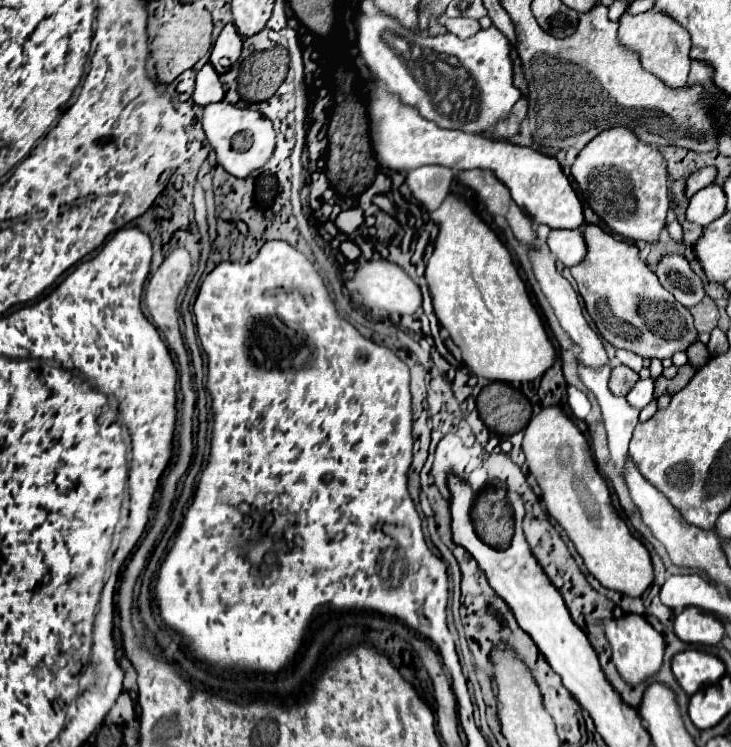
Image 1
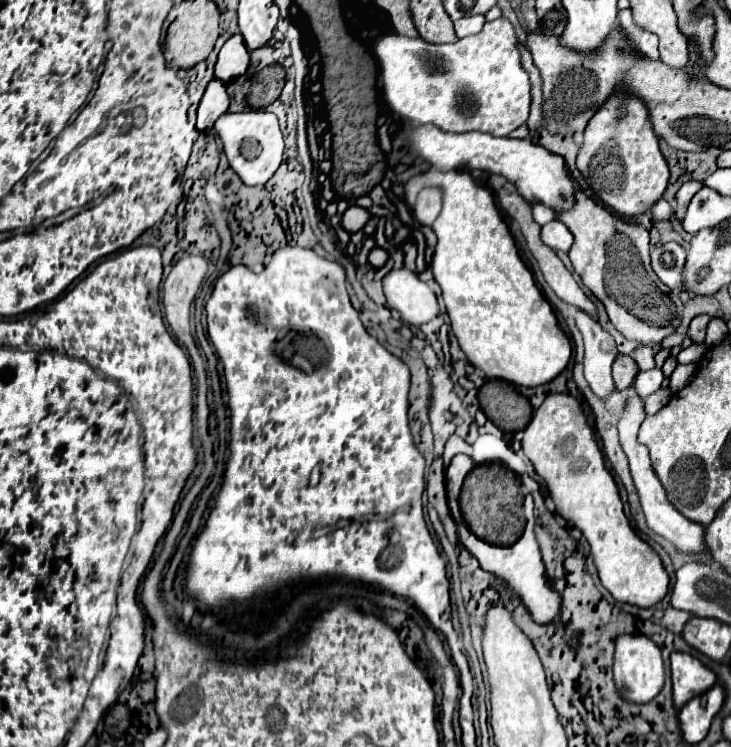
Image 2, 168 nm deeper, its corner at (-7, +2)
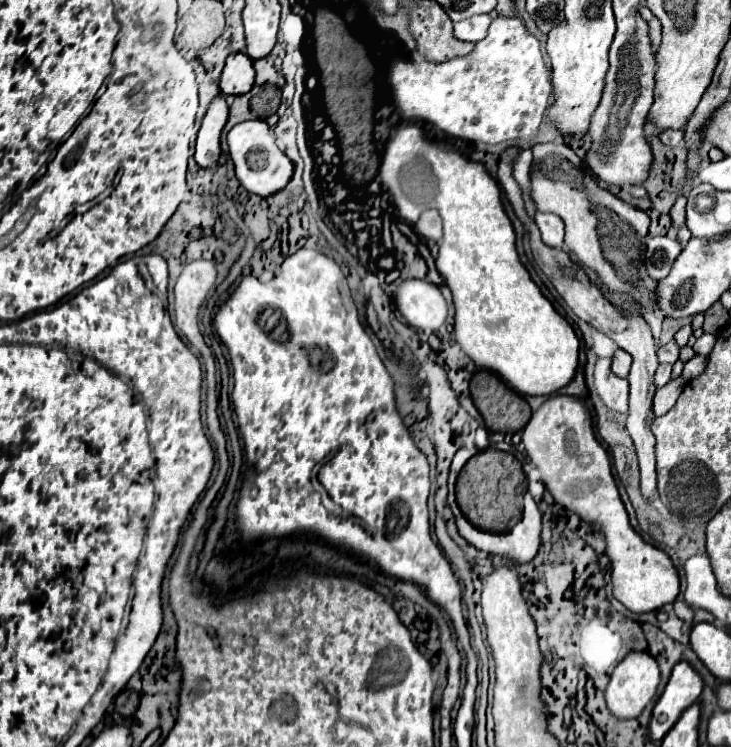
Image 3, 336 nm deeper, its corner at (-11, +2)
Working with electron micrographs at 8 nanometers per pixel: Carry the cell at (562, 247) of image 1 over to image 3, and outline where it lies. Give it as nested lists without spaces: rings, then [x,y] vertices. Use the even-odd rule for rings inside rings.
[[[535,212],[533,216],[537,228],[541,230],[541,238],[547,246],[553,246],[553,248],[561,248],[563,246],[563,220],[555,214],[547,214],[547,212]]]

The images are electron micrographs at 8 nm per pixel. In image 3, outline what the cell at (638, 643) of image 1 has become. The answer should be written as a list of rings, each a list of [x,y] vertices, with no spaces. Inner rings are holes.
[[[631,652],[623,658],[623,662],[619,662],[611,674],[611,682],[605,690],[605,702],[607,702],[607,708],[609,712],[615,716],[615,718],[621,718],[621,720],[629,720],[629,718],[637,718],[643,708],[655,698],[655,692],[657,692],[657,686],[659,686],[659,666],[655,662],[655,658],[647,652]]]

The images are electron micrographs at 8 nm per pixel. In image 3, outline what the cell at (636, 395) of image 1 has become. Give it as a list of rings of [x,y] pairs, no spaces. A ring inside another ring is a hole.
[[[659,364],[657,374],[655,374],[655,384],[657,384],[659,388],[665,386],[665,384],[671,380],[671,370],[673,370],[671,364]]]

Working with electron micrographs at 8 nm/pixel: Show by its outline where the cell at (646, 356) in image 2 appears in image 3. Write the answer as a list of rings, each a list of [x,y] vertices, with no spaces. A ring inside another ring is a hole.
[[[671,340],[669,344],[661,346],[661,348],[657,350],[657,358],[659,358],[659,362],[675,364],[675,362],[679,360],[679,346],[677,346],[677,342],[675,342],[675,340]]]

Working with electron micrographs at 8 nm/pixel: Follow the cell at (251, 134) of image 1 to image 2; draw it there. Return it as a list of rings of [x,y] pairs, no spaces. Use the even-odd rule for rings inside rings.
[[[249,110],[249,112],[235,112],[235,114],[225,112],[215,122],[213,130],[223,142],[223,152],[229,160],[229,166],[239,174],[239,178],[247,186],[265,184],[281,166],[285,144],[275,114],[265,110]]]

